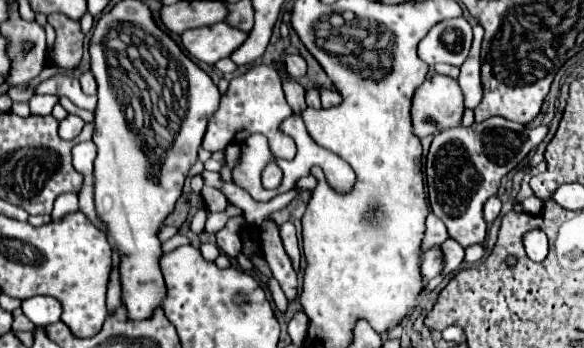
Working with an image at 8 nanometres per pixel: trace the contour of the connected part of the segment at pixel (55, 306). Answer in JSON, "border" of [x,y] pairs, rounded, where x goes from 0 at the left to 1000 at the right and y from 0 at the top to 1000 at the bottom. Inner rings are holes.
{"border":[[[63,848],[63,853],[43,859],[36,871],[36,888],[60,934],[74,934],[74,940],[101,922],[108,899],[104,871],[84,848]]]}

